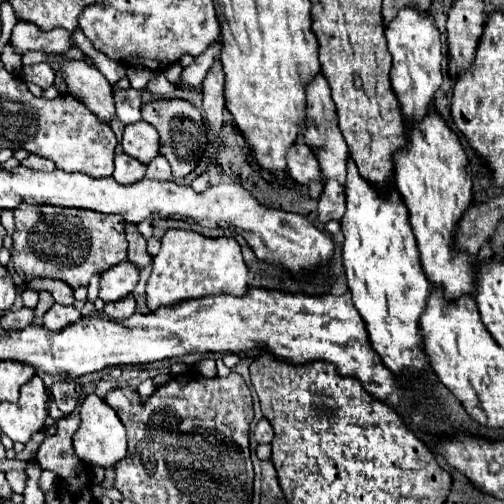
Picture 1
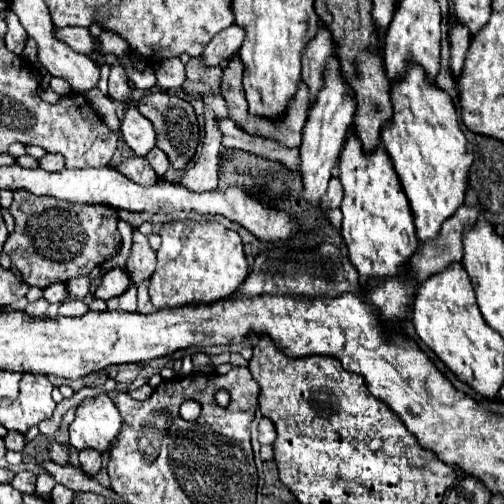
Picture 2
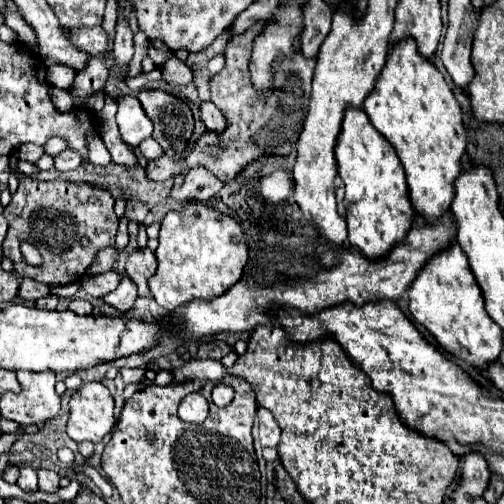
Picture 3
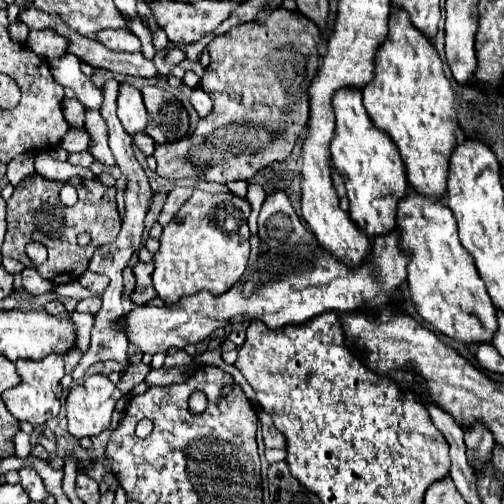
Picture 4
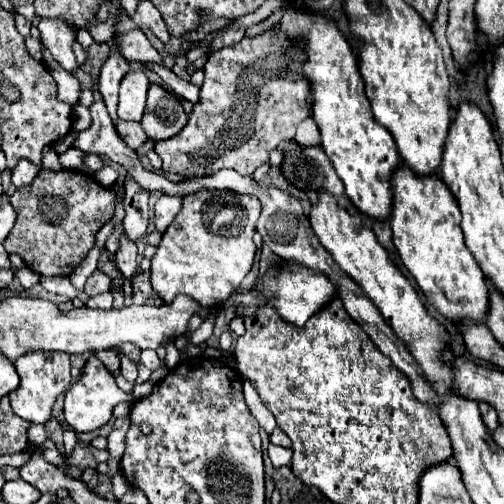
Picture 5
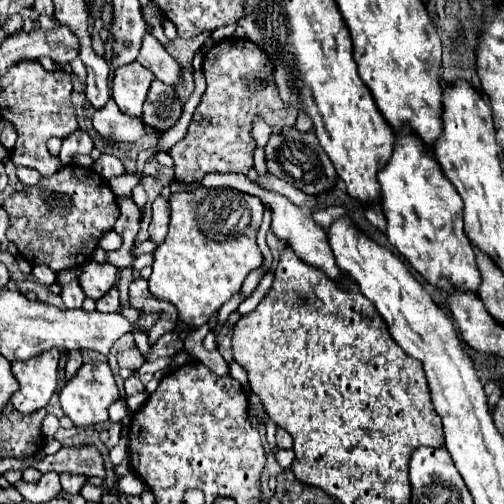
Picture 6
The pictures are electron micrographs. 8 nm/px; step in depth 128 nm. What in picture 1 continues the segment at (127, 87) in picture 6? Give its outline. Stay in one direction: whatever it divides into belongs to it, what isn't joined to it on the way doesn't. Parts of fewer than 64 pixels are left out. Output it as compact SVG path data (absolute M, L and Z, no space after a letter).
M144 120L128 124L124 130L122 148L128 156L140 160L142 164L150 164L160 154L160 140L156 128L152 128Z

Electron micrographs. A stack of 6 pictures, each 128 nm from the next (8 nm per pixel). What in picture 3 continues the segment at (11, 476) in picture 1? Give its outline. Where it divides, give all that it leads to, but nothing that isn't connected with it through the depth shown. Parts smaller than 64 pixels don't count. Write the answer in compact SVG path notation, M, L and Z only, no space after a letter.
M22 466L20 468L20 478L16 482L24 492L36 492L38 490L38 476L36 470L30 466Z

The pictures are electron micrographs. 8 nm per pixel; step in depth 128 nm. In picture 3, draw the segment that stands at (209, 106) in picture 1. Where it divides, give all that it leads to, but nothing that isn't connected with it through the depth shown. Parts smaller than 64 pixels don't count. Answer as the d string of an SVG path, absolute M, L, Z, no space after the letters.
M196 166L196 168L190 168L186 174L180 174L174 178L170 196L180 202L184 202L184 200L206 202L212 196L216 196L220 188L222 188L222 182L216 176L212 176L202 166Z

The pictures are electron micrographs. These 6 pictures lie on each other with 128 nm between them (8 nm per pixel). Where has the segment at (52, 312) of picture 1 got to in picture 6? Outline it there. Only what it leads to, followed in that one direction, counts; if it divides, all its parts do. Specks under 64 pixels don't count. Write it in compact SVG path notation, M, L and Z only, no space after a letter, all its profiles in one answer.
M110 288L108 294L104 294L100 300L96 300L96 310L98 312L116 312L120 308L118 302L118 290Z

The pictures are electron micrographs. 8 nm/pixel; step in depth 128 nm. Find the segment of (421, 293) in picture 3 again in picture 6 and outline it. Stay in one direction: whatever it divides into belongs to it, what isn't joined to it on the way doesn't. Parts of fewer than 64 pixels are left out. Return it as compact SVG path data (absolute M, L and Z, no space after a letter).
M408 128L396 136L394 154L378 174L382 186L382 210L388 222L388 240L432 286L452 292L478 292L482 282L474 260L474 248L462 230L462 200L442 174L434 156Z

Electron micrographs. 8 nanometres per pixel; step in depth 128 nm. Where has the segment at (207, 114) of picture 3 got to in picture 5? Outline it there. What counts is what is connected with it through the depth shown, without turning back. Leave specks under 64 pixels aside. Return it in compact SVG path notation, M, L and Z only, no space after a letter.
M144 64L148 70L152 70L154 74L158 74L162 78L162 82L182 100L188 100L190 104L198 104L200 102L200 88L194 86L192 82L186 82L182 78L178 78L172 70L168 70L162 64Z

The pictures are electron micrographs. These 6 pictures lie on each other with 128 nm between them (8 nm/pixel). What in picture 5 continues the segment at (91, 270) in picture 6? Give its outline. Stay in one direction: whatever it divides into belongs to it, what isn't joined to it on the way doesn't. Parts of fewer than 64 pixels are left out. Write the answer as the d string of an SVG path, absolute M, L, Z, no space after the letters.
M96 270L92 272L92 276L86 280L86 286L84 286L84 292L88 296L94 296L94 294L100 294L100 292L108 292L112 288L112 282L108 280L108 276L104 276L104 272Z

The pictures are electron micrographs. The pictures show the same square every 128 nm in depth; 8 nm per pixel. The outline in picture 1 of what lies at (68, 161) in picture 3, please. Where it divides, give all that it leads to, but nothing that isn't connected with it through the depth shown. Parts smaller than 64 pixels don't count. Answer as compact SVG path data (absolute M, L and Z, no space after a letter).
M30 154L26 160L20 162L20 166L30 168L30 170L34 170L34 172L52 172L52 170L56 168L50 160L44 160L44 158L36 156L36 154Z

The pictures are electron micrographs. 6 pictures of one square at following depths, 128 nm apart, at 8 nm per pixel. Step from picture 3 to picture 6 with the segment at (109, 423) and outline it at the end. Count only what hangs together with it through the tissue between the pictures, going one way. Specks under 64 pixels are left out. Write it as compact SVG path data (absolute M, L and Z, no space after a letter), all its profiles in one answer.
M88 362L84 364L78 374L62 388L60 392L60 404L64 414L74 422L78 428L88 428L94 424L108 422L108 406L120 398L116 380L112 376L112 370L106 362Z

